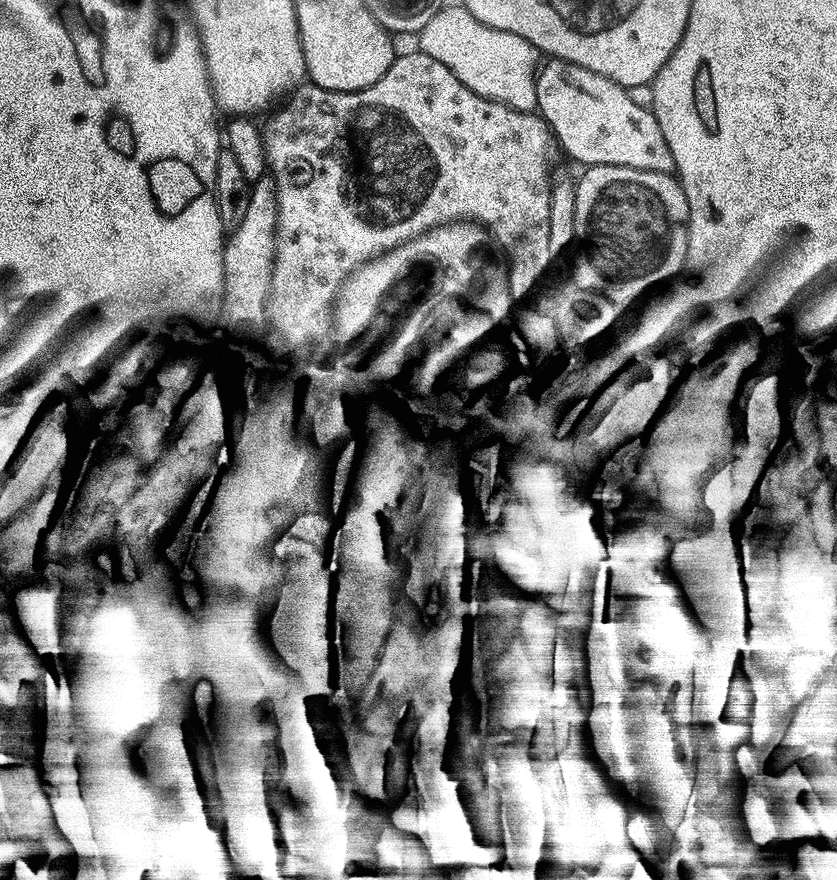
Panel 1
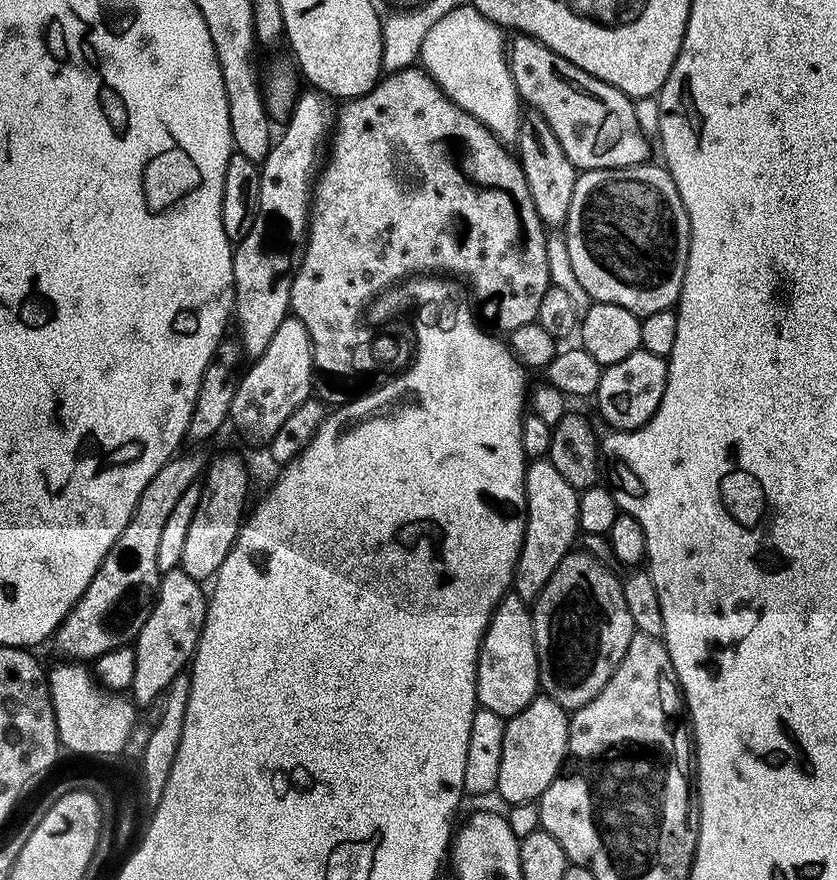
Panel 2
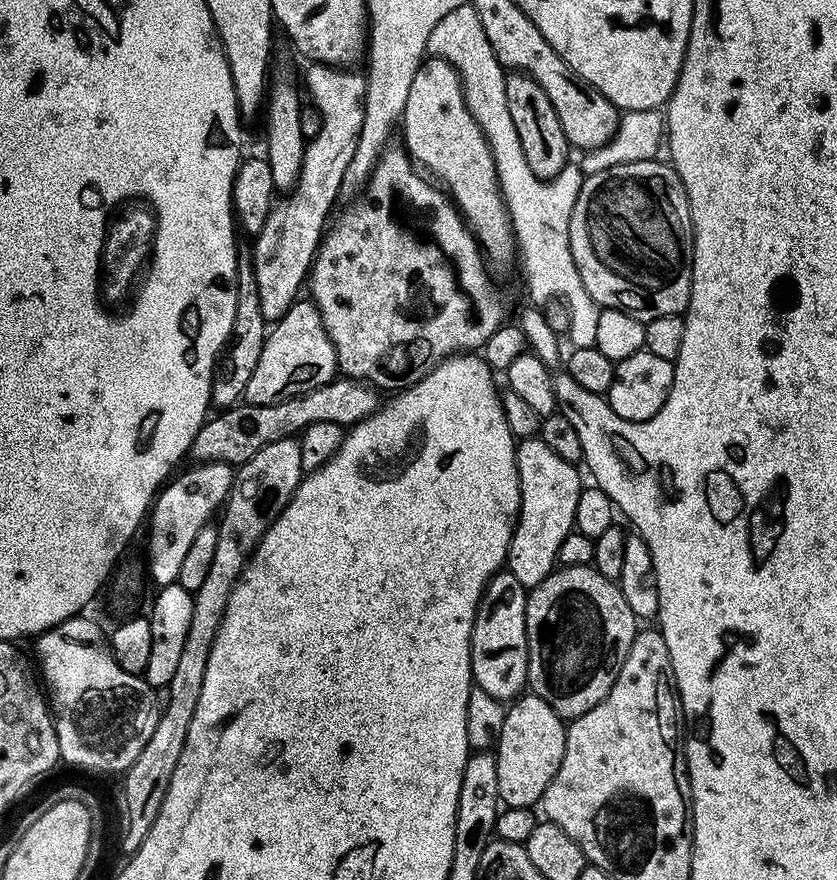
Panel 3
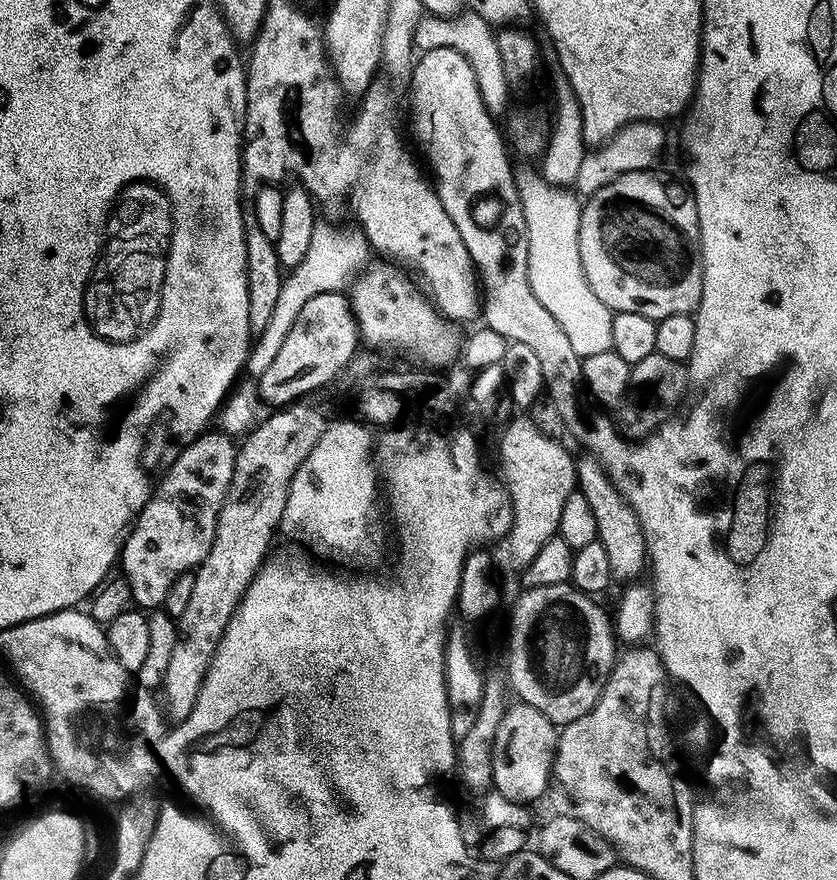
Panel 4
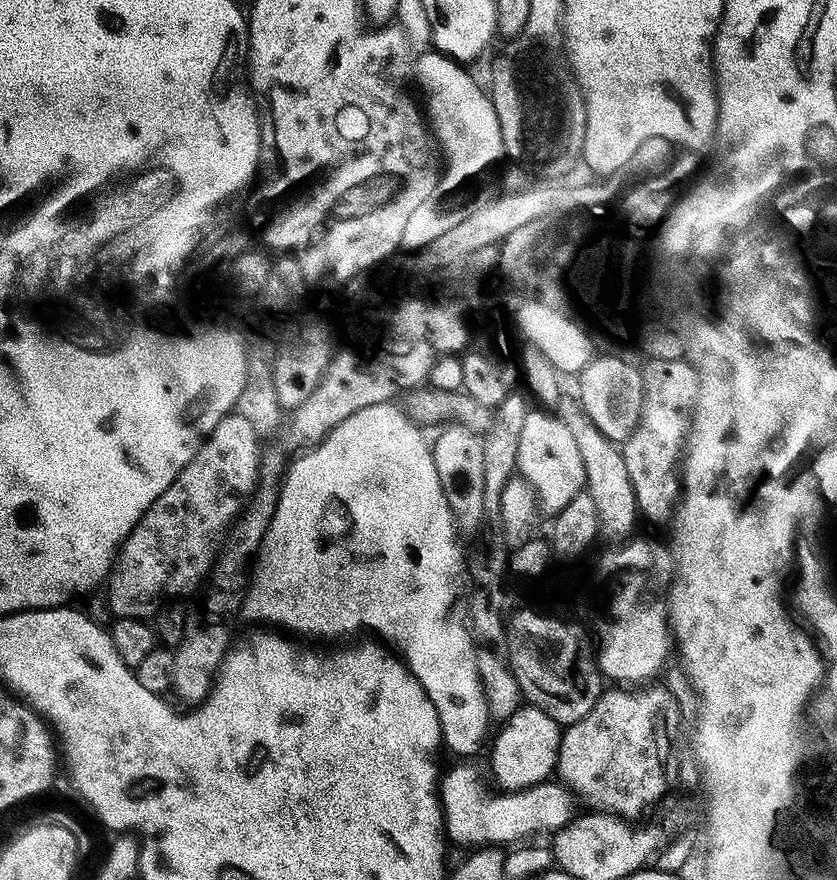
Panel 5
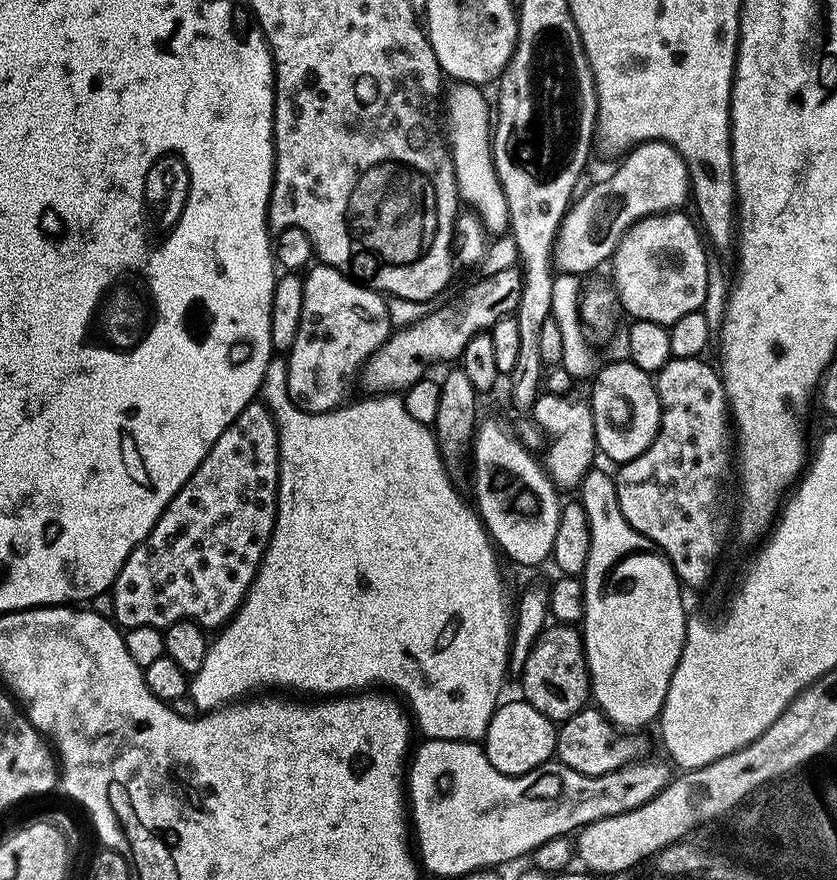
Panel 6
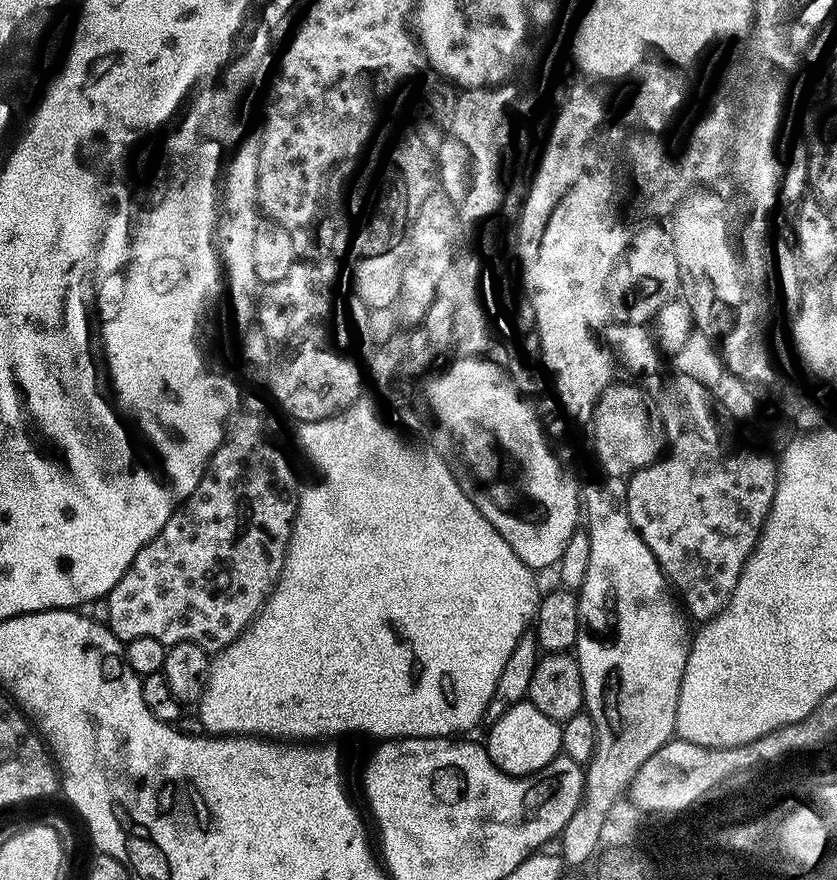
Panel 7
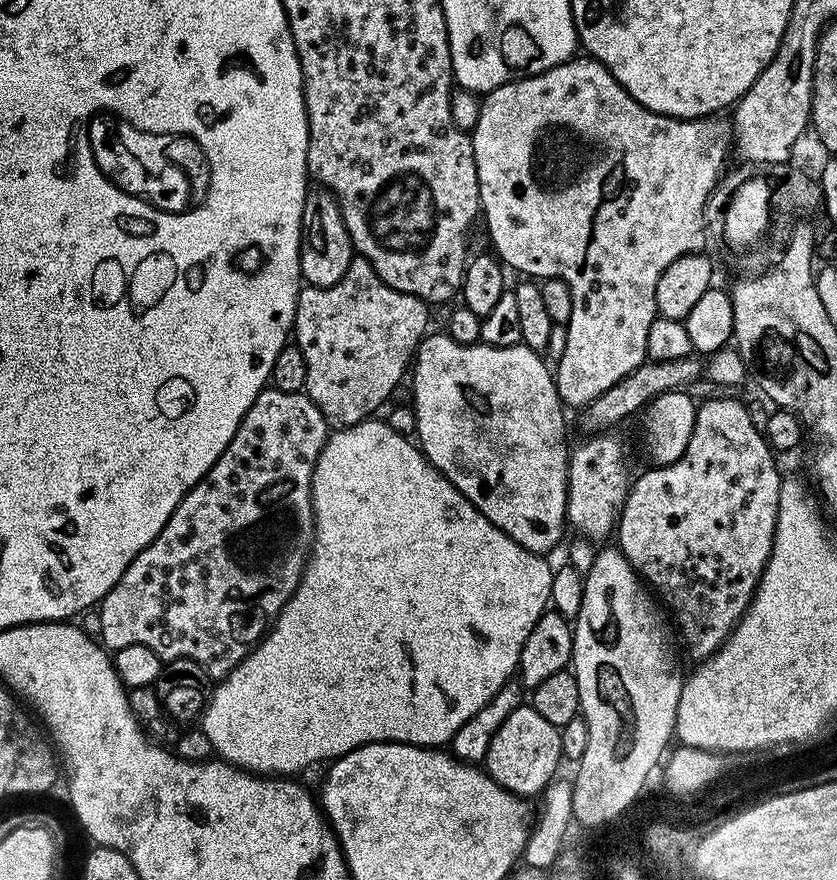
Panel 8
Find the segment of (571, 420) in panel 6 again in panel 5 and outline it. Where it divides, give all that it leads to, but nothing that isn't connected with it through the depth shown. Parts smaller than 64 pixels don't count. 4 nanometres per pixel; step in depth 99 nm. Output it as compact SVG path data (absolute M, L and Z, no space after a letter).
M529 410L519 435L515 471L525 480L536 495L536 503L545 517L558 515L578 493L585 491L586 470L574 434L562 422L559 415L548 410Z

